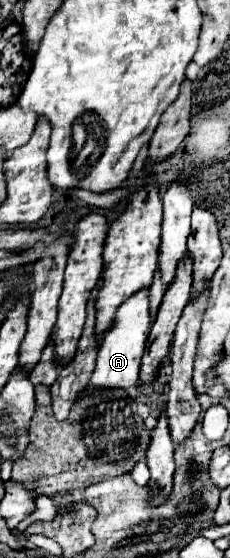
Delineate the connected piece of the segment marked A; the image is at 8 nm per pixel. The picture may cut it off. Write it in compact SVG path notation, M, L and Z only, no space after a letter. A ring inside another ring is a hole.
M148 290L136 292L126 304L122 304L116 312L116 320L112 328L104 334L100 350L98 350L98 360L96 360L96 370L86 386L86 394L92 394L98 388L130 388L136 386L138 374L140 374L140 358L144 352L146 344L146 332L150 328L150 312L148 312Z

